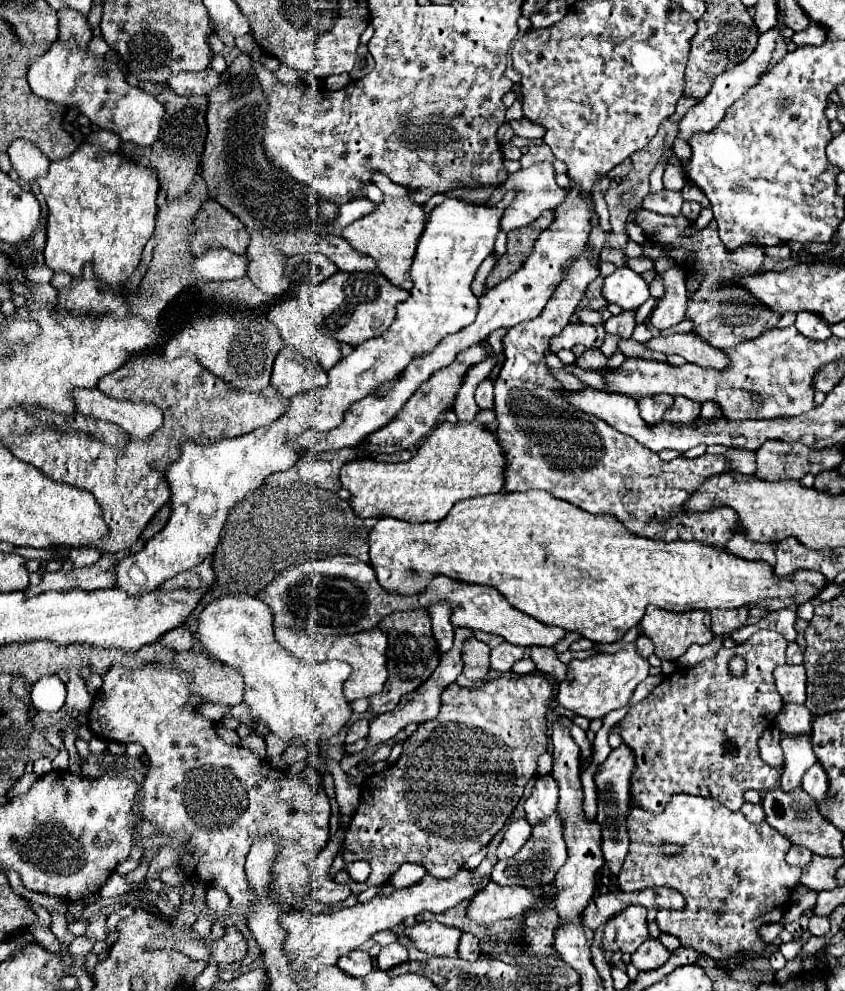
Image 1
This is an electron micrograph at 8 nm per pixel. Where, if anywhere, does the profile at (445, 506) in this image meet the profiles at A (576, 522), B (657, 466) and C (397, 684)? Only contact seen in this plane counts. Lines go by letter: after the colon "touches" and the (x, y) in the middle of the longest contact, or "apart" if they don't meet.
A: touches (442, 517)
B: touches (503, 457)
C: apart

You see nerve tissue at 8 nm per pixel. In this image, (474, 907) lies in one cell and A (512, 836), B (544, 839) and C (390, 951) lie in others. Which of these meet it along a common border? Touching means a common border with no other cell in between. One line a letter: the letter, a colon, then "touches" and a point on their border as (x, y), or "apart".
A: apart
B: touches (518, 885)
C: apart

